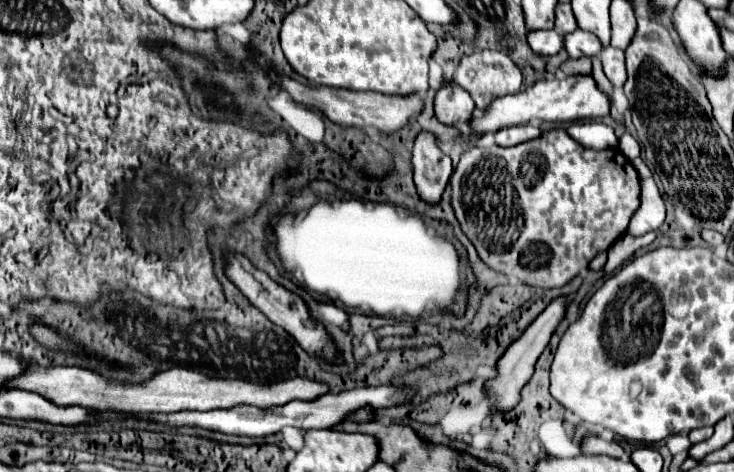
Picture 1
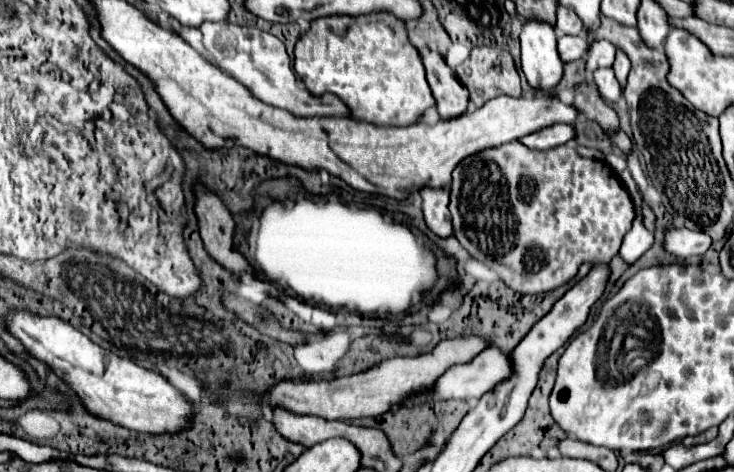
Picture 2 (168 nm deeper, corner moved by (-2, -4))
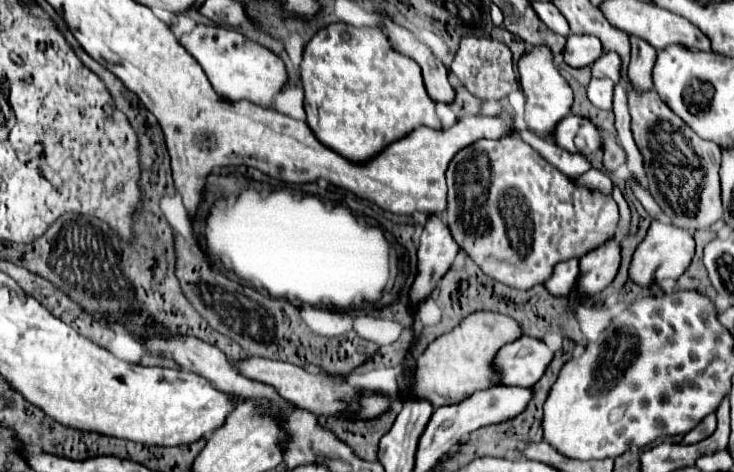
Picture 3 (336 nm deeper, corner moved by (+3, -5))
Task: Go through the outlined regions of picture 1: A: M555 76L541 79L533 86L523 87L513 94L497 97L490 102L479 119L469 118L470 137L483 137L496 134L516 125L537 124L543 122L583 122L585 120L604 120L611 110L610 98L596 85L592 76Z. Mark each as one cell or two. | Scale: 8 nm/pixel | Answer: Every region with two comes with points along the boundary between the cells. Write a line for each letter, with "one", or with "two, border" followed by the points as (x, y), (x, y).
A: one

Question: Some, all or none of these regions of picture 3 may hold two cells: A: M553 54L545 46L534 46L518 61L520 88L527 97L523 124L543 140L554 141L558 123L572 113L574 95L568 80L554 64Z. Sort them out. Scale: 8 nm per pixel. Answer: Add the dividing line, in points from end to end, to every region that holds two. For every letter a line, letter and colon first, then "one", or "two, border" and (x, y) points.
A: one

